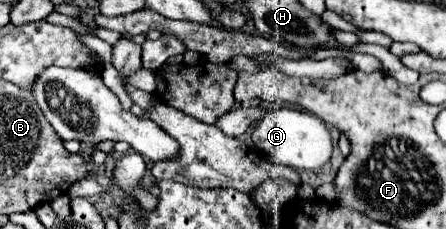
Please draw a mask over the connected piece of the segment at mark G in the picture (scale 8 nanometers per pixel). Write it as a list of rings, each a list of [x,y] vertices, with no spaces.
[[[275,109],[267,113],[253,129],[251,135],[255,147],[273,163],[287,165],[295,169],[317,169],[325,165],[331,157],[331,135],[325,123],[311,113],[303,113],[299,109]]]

